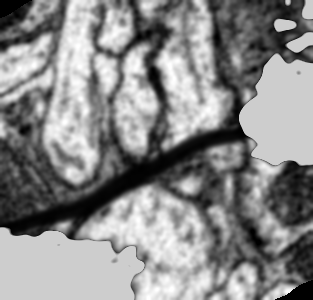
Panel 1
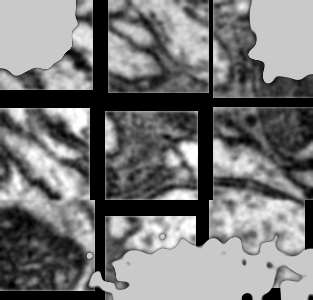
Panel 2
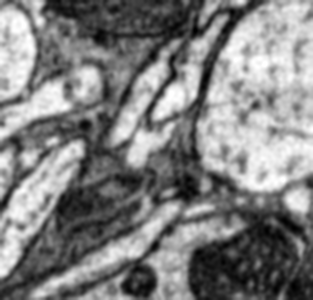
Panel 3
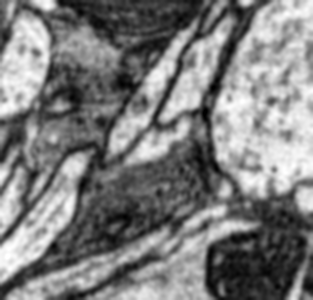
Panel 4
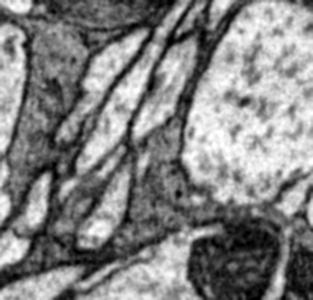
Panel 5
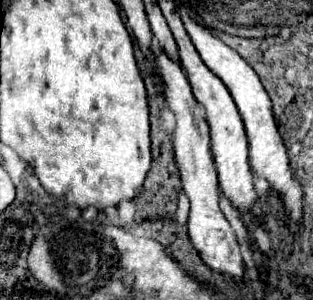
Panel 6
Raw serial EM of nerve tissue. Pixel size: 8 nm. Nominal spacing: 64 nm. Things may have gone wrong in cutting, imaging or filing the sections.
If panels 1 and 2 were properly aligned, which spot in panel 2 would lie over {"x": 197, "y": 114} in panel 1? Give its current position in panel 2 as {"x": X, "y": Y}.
{"x": 67, "y": 116}

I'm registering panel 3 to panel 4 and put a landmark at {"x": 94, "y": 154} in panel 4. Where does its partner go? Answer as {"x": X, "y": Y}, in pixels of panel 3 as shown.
{"x": 74, "y": 156}

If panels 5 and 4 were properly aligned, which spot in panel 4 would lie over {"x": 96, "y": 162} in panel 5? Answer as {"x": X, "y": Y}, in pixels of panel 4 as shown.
{"x": 115, "y": 160}

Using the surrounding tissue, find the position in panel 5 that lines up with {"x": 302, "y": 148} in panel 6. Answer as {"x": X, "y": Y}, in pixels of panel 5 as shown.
{"x": 32, "y": 125}

